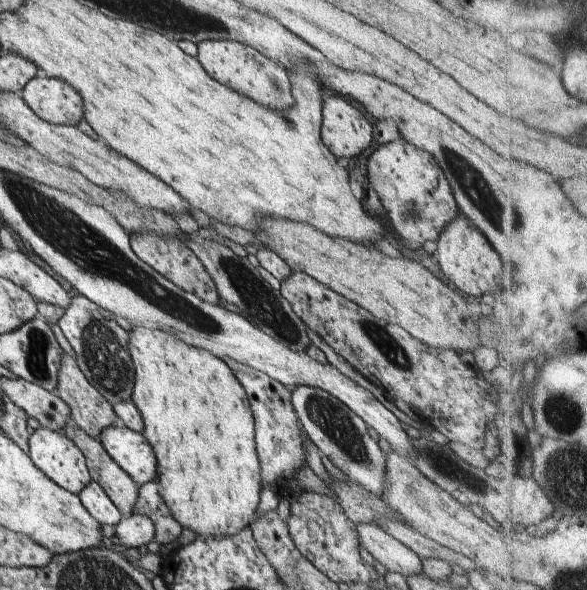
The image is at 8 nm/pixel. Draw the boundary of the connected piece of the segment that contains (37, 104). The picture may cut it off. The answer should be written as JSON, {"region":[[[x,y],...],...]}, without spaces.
{"region":[[[40,74],[31,79],[20,94],[37,118],[51,124],[77,126],[85,115],[81,93],[57,77]]]}

